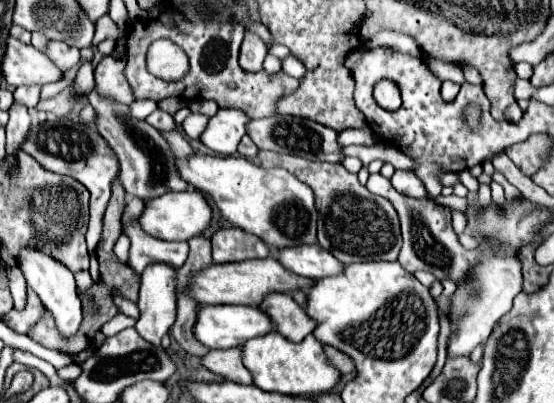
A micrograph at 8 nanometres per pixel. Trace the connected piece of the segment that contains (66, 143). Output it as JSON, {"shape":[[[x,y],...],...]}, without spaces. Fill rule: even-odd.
{"shape":[[[56,119],[32,127],[26,141],[22,143],[22,151],[32,155],[44,169],[74,177],[90,191],[90,227],[86,232],[86,244],[89,254],[95,254],[106,203],[110,199],[110,185],[118,173],[118,159],[108,143],[104,143],[100,133],[92,125],[78,125],[70,119]]]}

